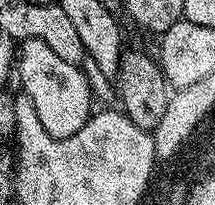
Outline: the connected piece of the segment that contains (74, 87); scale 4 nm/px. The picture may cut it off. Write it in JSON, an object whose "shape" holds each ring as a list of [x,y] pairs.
{"shape":[[[28,39],[18,42],[17,77],[18,73],[19,81],[23,84],[20,85],[21,91],[25,95],[29,95],[29,99],[33,99],[37,119],[41,119],[41,127],[45,127],[45,131],[49,131],[49,135],[53,135],[57,139],[65,139],[69,135],[75,135],[90,120],[93,100],[84,70],[79,65],[65,63],[65,59],[60,59],[50,47],[45,47],[45,43],[41,43],[41,39]]]}

